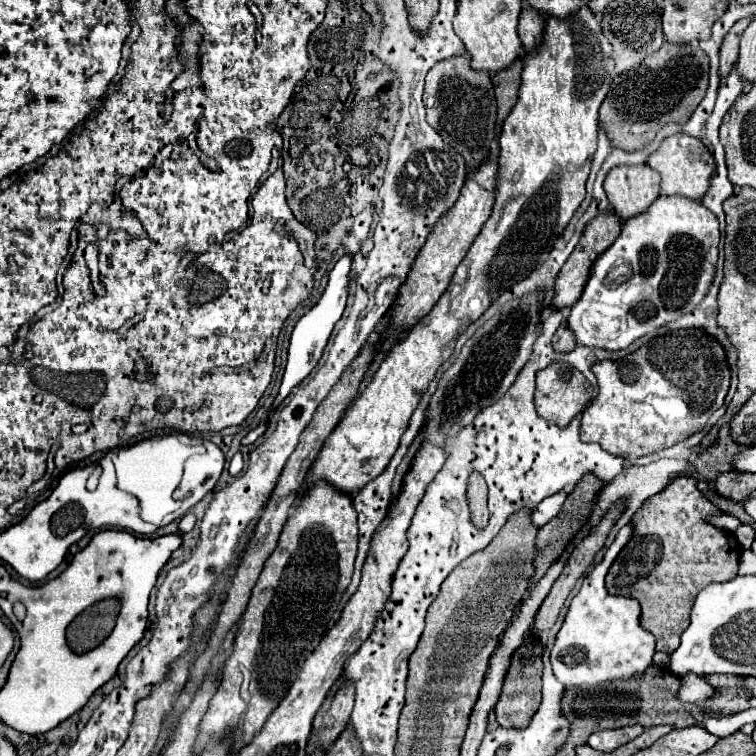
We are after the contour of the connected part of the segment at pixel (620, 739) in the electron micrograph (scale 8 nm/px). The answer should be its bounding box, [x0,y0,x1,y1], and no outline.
[589,724,643,752]

